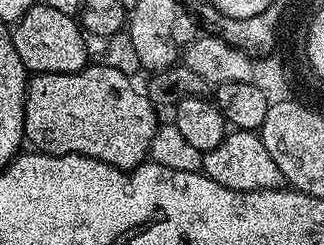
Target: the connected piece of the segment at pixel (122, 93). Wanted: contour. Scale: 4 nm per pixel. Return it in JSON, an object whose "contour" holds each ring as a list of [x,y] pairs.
{"contour":[[[89,65],[75,71],[74,73],[46,73],[45,75],[33,74],[28,80],[28,88],[26,89],[26,101],[24,102],[24,137],[30,144],[33,143],[37,152],[46,155],[85,155],[91,159],[102,161],[111,167],[119,167],[121,169],[131,169],[139,167],[141,163],[148,159],[148,150],[150,149],[150,141],[154,137],[158,126],[157,108],[148,100],[147,94],[143,90],[140,91],[135,87],[133,80],[129,76],[118,73],[118,69],[110,69],[103,65]]]}

